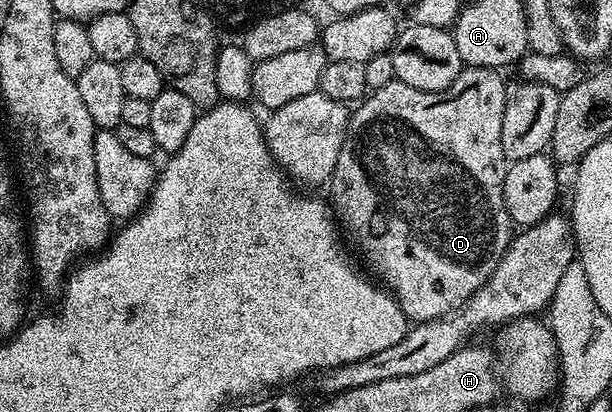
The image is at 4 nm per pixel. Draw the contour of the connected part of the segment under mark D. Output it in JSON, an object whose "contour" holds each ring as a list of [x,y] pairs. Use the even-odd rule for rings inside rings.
{"contour":[[[463,66],[456,81],[452,81],[452,85],[448,85],[448,89],[443,91],[412,89],[412,85],[404,85],[400,80],[393,78],[382,88],[371,90],[353,108],[352,114],[349,116],[346,136],[340,145],[340,153],[336,157],[336,169],[328,180],[332,211],[341,230],[345,234],[346,231],[350,234],[350,239],[358,246],[359,253],[370,262],[371,269],[379,275],[377,278],[380,280],[381,286],[393,295],[407,320],[414,323],[427,323],[433,319],[442,319],[463,307],[486,284],[488,277],[492,277],[500,257],[504,257],[510,244],[512,220],[506,211],[506,202],[504,201],[504,181],[506,180],[508,160],[504,153],[504,145],[500,145],[500,129],[504,121],[508,83],[498,75],[501,74],[493,67]]]}

